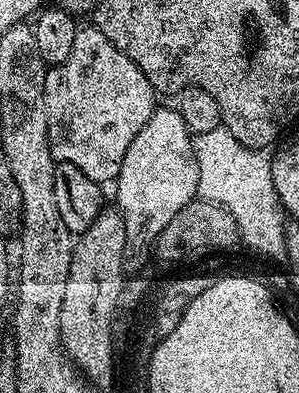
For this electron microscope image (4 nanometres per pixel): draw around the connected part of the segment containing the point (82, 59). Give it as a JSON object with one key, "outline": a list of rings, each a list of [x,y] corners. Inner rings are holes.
{"outline":[[[93,24],[79,25],[76,32],[76,40],[72,44],[72,52],[68,60],[64,60],[59,66],[49,67],[44,80],[44,112],[48,122],[48,148],[55,163],[67,162],[76,164],[88,180],[99,184],[113,183],[118,174],[114,171],[114,165],[124,160],[124,152],[136,140],[140,128],[154,115],[156,109],[156,92],[152,84],[148,84],[148,76],[104,36]]]}

